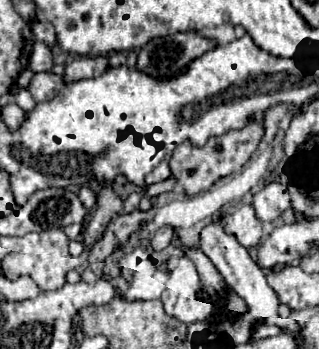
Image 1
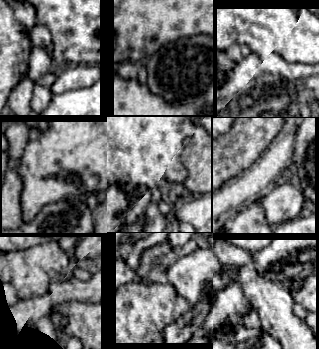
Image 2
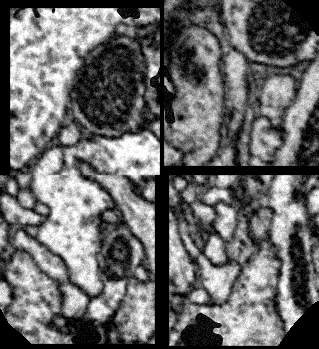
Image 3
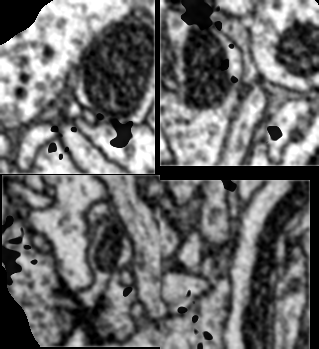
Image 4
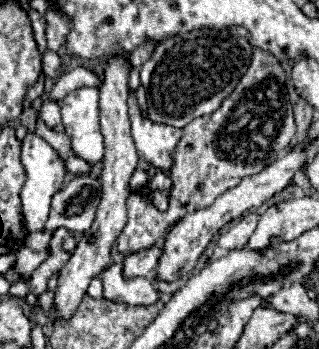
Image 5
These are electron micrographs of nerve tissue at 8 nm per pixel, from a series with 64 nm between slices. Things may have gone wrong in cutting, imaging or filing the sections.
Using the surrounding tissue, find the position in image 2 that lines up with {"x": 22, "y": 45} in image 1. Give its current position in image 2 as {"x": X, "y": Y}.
{"x": 20, "y": 52}

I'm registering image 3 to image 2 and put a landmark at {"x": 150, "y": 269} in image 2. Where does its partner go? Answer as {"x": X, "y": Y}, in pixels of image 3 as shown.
{"x": 232, "y": 260}

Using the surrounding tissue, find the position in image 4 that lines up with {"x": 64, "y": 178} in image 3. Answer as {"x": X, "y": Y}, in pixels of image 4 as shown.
{"x": 65, "y": 164}

